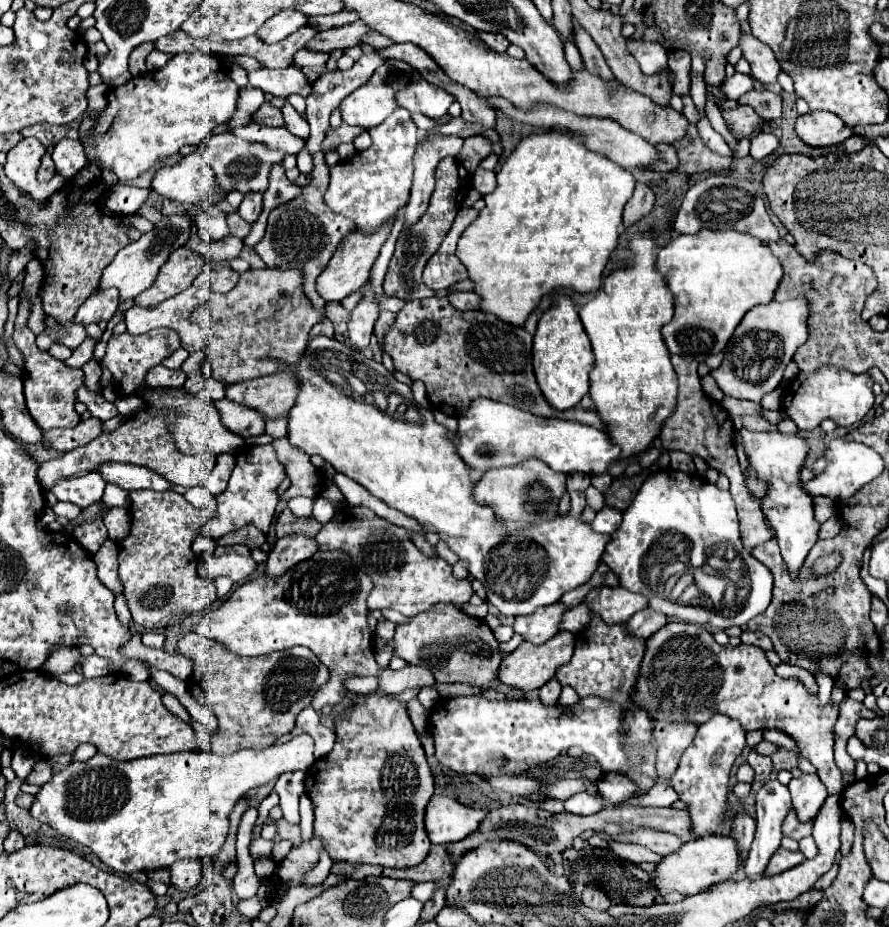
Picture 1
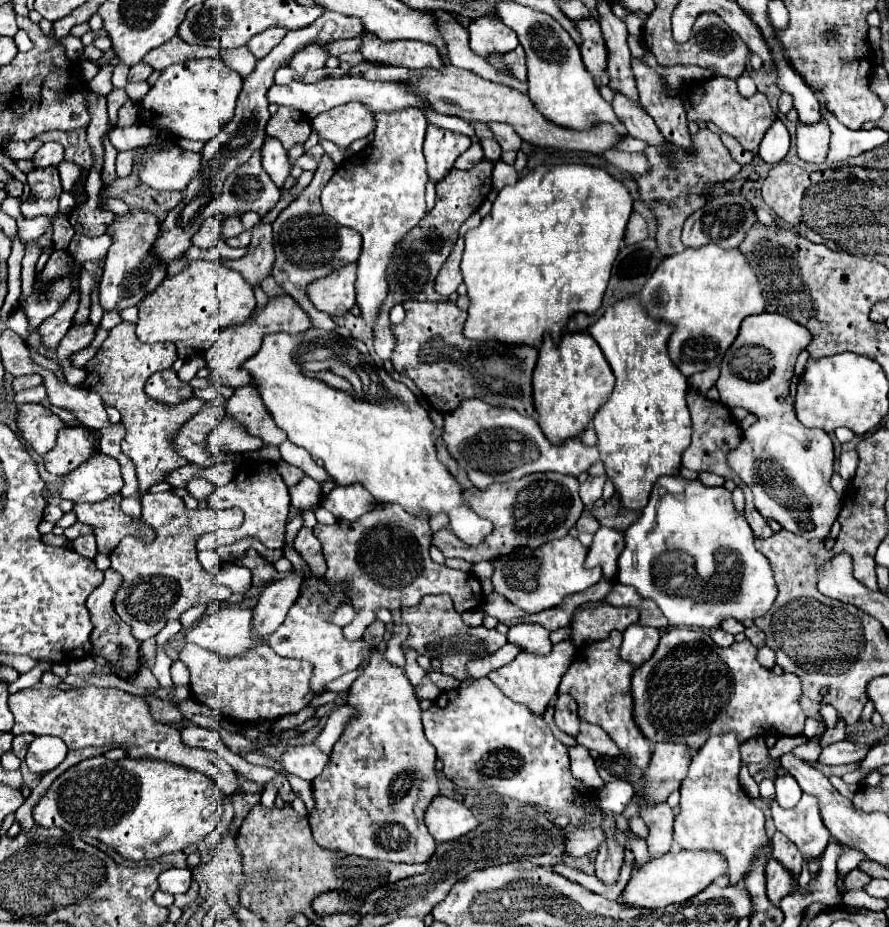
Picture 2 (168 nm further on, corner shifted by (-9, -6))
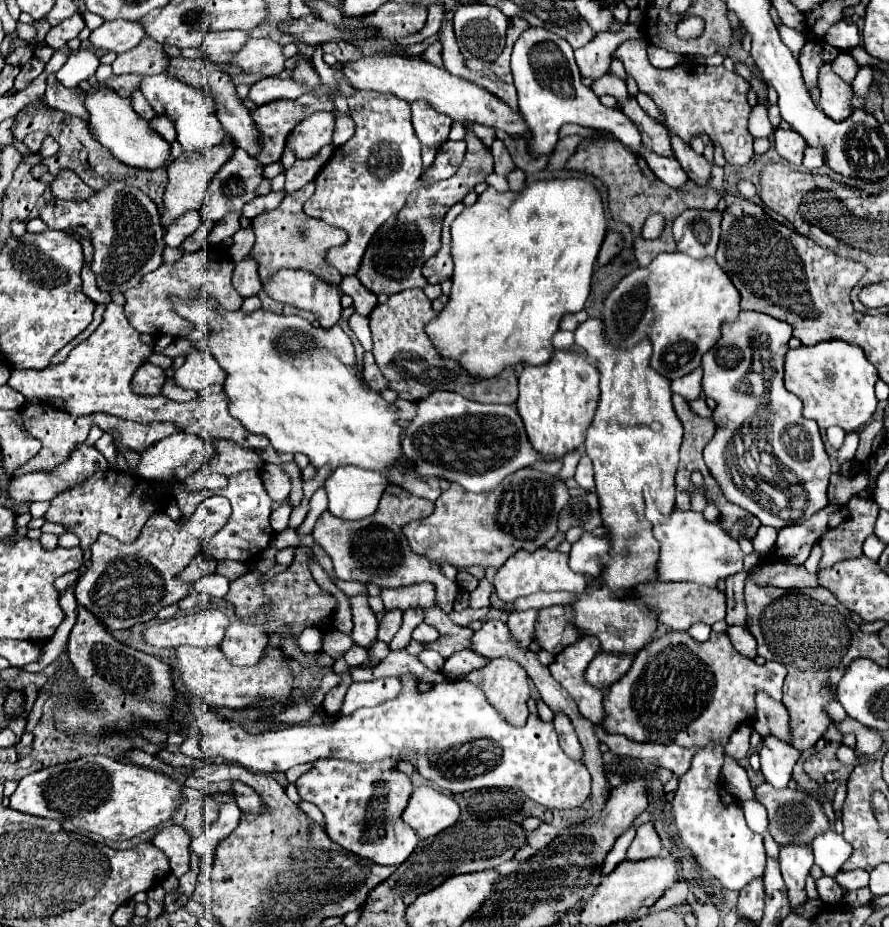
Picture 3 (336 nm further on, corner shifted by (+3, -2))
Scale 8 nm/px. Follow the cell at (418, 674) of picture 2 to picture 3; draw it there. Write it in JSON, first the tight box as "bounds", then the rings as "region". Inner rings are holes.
{"bounds":[378,611,402,643],"region":[[[386,611],[378,621],[378,639],[390,643],[402,625],[402,611]]]}

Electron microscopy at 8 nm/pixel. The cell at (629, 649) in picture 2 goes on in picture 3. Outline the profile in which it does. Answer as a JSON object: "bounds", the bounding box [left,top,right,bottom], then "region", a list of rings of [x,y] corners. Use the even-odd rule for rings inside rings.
{"bounds":[586,653,632,689],"region":[[[598,653],[592,663],[586,667],[586,683],[592,687],[608,689],[614,685],[632,665],[630,655],[612,655],[612,653]]]}

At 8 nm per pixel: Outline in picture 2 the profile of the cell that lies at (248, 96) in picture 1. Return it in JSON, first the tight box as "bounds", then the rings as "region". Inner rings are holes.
{"bounds":[152,11,362,263],"region":[[[326,11],[326,15],[322,15],[320,19],[316,19],[316,23],[304,27],[304,29],[298,29],[298,31],[288,31],[288,35],[284,37],[284,41],[272,49],[264,59],[260,59],[256,63],[256,69],[252,71],[252,75],[248,75],[244,79],[244,87],[242,87],[242,93],[238,97],[238,103],[236,103],[236,115],[232,117],[232,121],[220,131],[220,135],[210,141],[204,149],[202,149],[202,171],[200,171],[200,179],[194,179],[186,191],[182,193],[182,201],[180,205],[176,205],[168,217],[162,221],[162,227],[160,227],[160,235],[156,239],[156,243],[152,245],[152,255],[158,259],[158,261],[164,261],[164,263],[170,263],[178,257],[182,257],[190,245],[192,245],[192,235],[200,229],[200,225],[210,219],[216,209],[212,205],[212,199],[222,191],[222,183],[224,179],[236,169],[240,167],[242,163],[246,163],[252,155],[254,149],[262,147],[264,139],[266,139],[266,123],[270,119],[270,111],[268,111],[268,99],[266,99],[266,91],[270,89],[270,85],[274,83],[274,71],[282,65],[288,65],[292,55],[300,49],[304,49],[306,45],[310,43],[332,43],[332,41],[338,41],[338,39],[352,39],[352,37],[358,37],[362,33],[362,23],[360,19],[352,19],[352,17],[346,17],[346,15],[336,15],[332,11]]]}

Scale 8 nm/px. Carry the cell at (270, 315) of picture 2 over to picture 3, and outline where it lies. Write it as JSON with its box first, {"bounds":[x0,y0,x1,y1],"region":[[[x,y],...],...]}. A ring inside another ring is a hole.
{"bounds":[174,351,226,391],"region":[[[190,351],[184,365],[174,369],[174,383],[182,389],[200,391],[208,385],[222,383],[224,379],[226,371],[206,351]]]}

